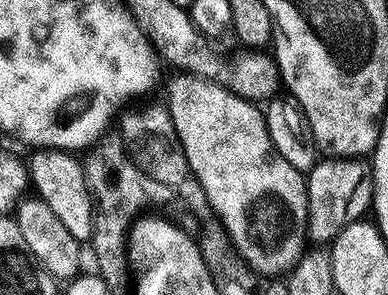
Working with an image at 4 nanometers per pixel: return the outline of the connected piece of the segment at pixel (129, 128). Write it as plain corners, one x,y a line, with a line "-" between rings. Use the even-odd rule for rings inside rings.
166,103
143,104
140,108
130,108
128,107
118,117
117,132
123,137
127,150
133,149
135,144
135,150
133,149
135,163
151,178
158,180
158,182
165,182
167,186
176,189
178,199
180,201
183,199
187,203
185,205
188,209
199,210
199,207
204,207
203,187
201,182
197,182
197,178
191,173
191,167
185,158
185,150
181,146
181,138
177,138
177,130
173,126
173,118
169,114
-
135,127
139,127
139,137
136,140

